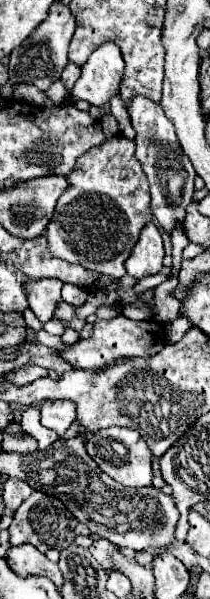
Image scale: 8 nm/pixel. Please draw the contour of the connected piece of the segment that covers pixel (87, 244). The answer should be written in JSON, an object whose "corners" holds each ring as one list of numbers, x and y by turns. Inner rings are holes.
{"corners":[[117,134,101,146,91,148,77,158,67,182,67,190,57,200,55,216,47,224,45,236,49,240,49,252,67,262,81,264,87,270,123,278,127,274,127,256,137,244,145,224,153,220,149,210,149,182,139,160,135,160,135,140]]}

